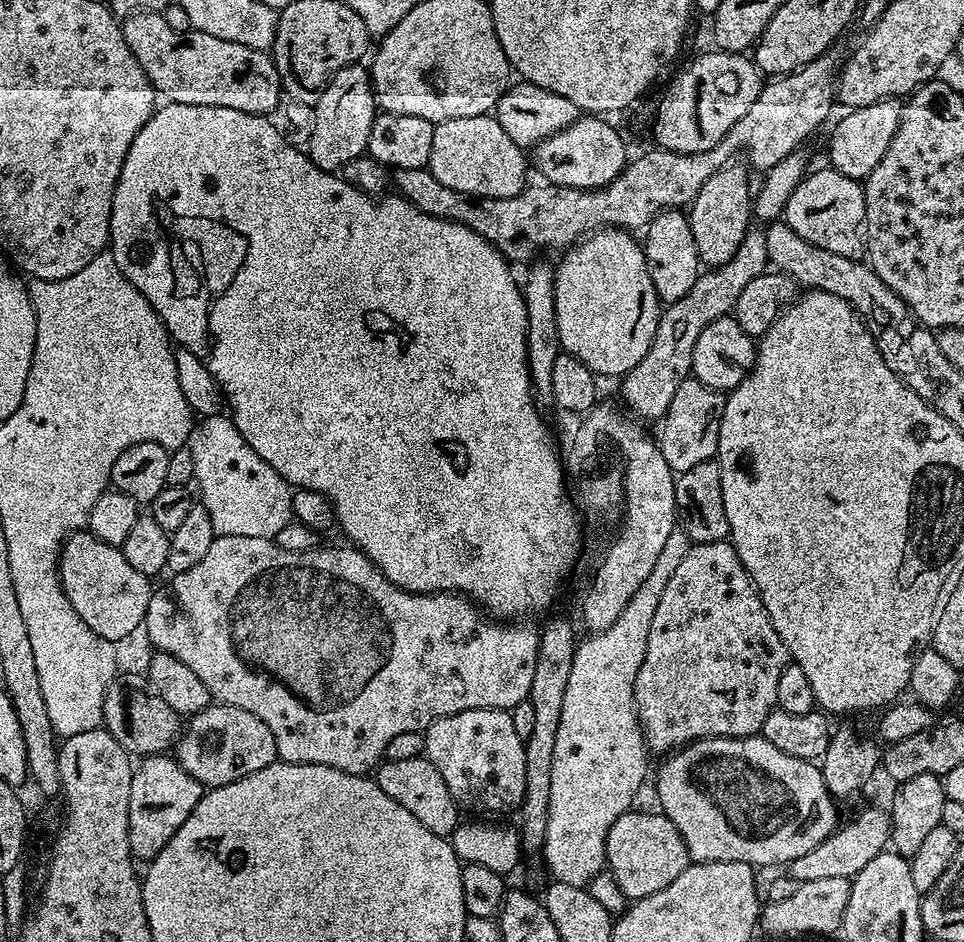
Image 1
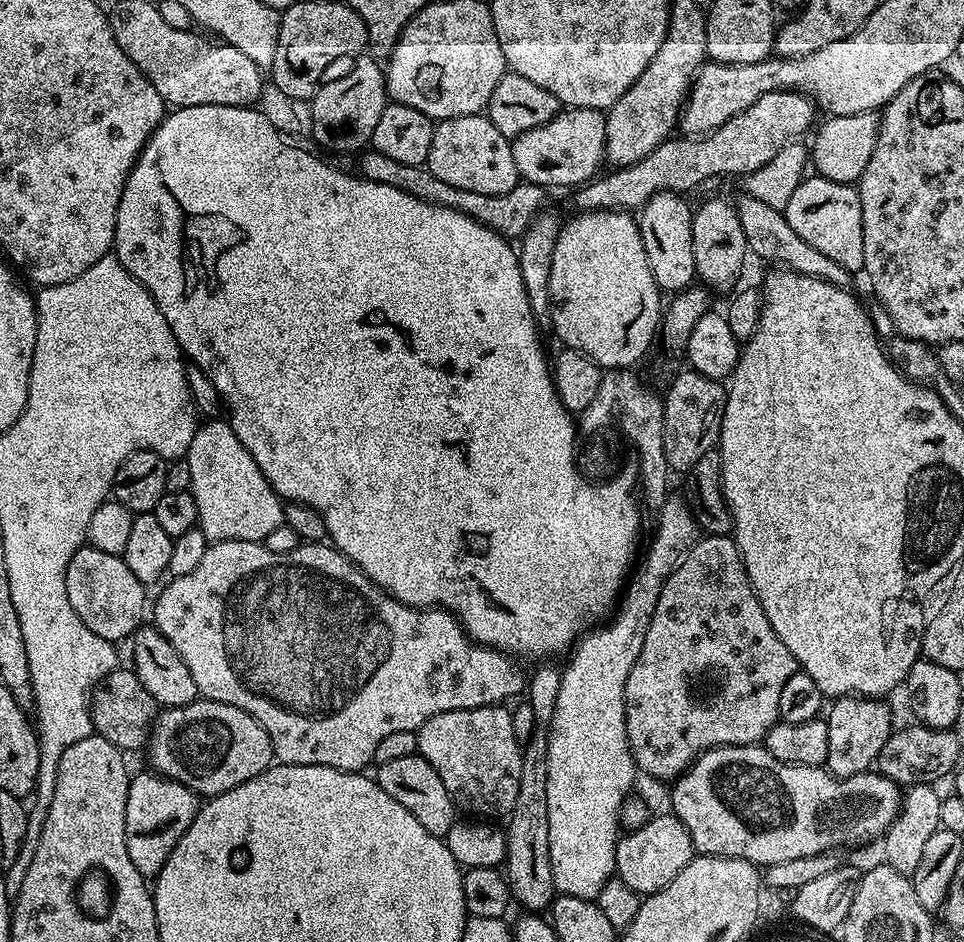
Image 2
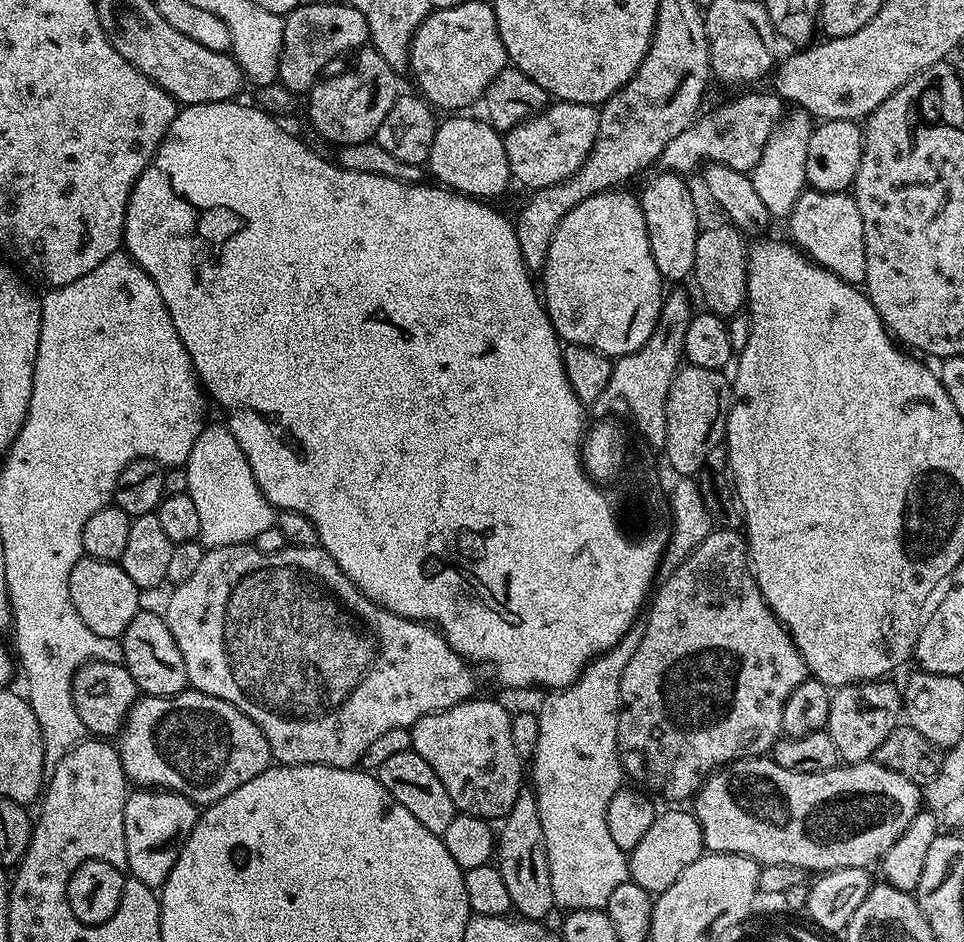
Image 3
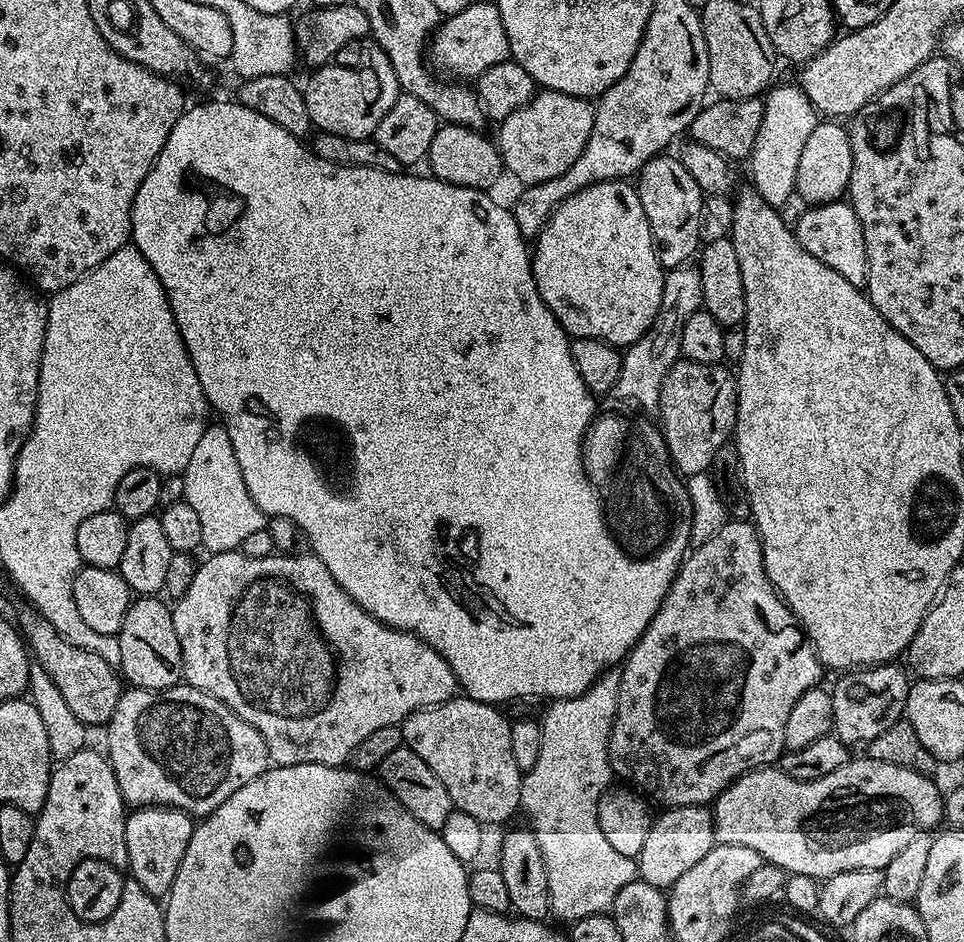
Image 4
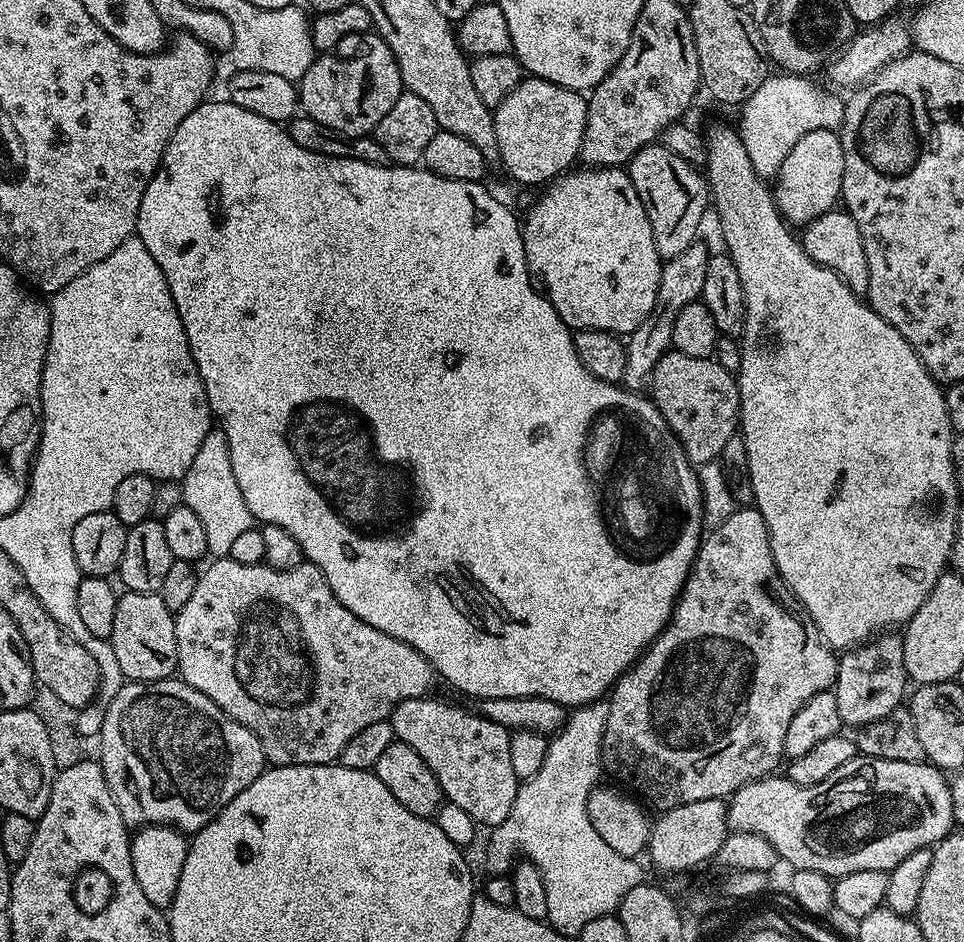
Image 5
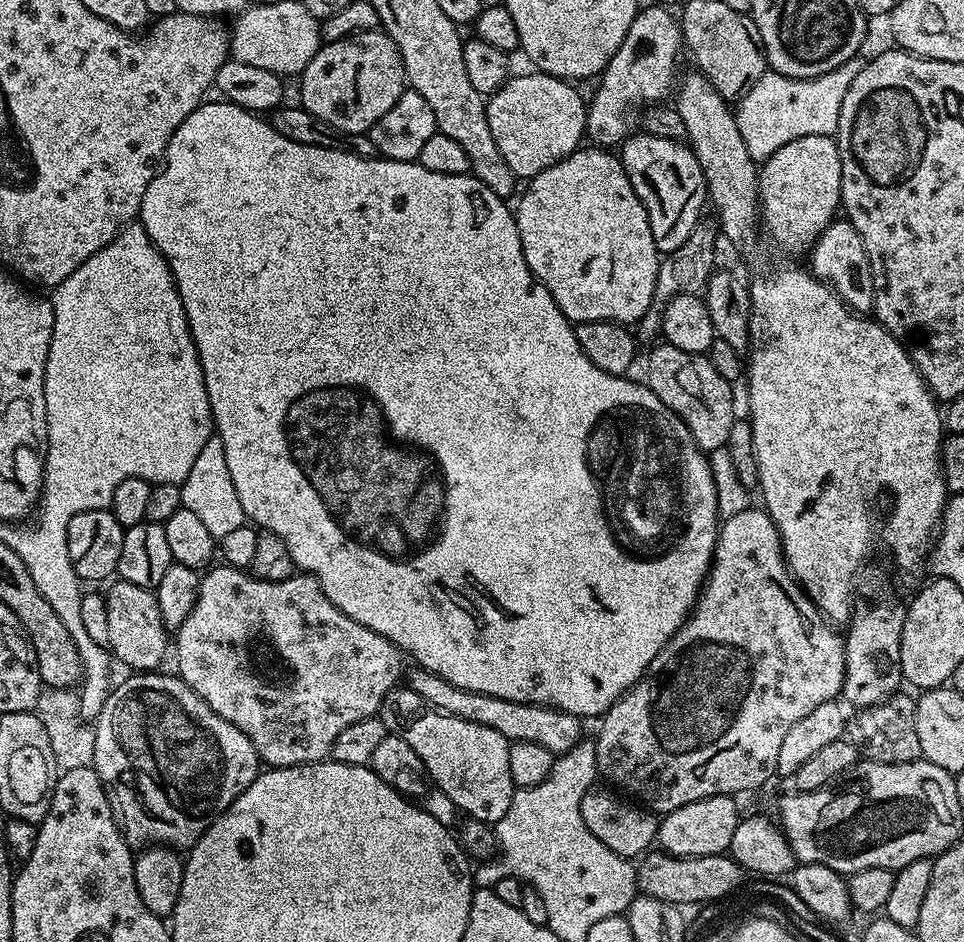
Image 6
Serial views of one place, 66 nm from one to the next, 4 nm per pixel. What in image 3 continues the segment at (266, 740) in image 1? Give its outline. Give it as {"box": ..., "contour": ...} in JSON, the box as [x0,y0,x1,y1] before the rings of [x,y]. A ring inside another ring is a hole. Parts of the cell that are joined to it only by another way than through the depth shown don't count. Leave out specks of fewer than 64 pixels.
{"box":[118,690,272,806],"contour":[[[185,690],[177,696],[146,696],[141,695],[133,708],[128,711],[128,718],[124,722],[124,727],[118,733],[118,751],[120,761],[124,767],[124,773],[128,775],[129,781],[133,785],[140,788],[160,789],[165,792],[177,792],[186,798],[190,798],[198,806],[207,806],[218,802],[222,798],[226,798],[226,794],[230,794],[234,790],[238,790],[238,786],[242,786],[245,782],[250,782],[250,778],[254,778],[258,774],[262,774],[262,770],[266,770],[272,763],[272,751],[266,742],[266,738],[262,734],[259,726],[253,722],[246,714],[239,712],[234,706],[230,706],[230,702],[226,702],[222,698],[214,698],[205,692],[197,692],[195,690]]]}

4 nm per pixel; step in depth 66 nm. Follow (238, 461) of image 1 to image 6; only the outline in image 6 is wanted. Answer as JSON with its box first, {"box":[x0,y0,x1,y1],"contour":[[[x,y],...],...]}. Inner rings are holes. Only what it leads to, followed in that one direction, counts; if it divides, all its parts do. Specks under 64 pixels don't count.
{"box":[180,434,246,542],"contour":[[[215,434],[208,439],[206,446],[202,446],[190,474],[186,474],[180,485],[180,493],[184,503],[183,511],[195,514],[202,526],[210,530],[213,541],[219,542],[226,538],[226,534],[246,523],[242,502],[238,502],[238,490],[234,490],[234,481],[230,479],[230,469],[226,466],[226,450],[220,437]]]}

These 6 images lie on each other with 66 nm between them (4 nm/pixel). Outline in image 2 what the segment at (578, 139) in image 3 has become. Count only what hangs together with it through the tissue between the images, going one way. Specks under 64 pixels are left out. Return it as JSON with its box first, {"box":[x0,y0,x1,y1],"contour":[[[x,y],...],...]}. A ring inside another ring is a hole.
{"box":[512,107,606,190],"contour":[[[565,107],[550,122],[528,130],[526,134],[512,140],[514,166],[518,166],[521,177],[529,184],[539,184],[545,190],[551,188],[568,188],[571,184],[583,186],[601,171],[600,163],[605,163],[604,147],[606,146],[606,115],[599,108]]]}

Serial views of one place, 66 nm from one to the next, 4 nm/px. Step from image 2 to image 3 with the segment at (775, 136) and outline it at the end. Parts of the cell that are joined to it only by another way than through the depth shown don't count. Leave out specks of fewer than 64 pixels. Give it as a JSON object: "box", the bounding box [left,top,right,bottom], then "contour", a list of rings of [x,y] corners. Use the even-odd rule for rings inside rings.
{"box":[658,90,786,174],"contour":[[[756,90],[745,91],[748,92],[745,96],[728,100],[725,104],[718,105],[713,112],[705,111],[703,115],[693,120],[689,128],[682,130],[682,134],[678,134],[678,138],[674,138],[674,142],[670,142],[666,150],[662,150],[658,161],[659,167],[665,172],[689,174],[688,172],[694,171],[696,167],[697,171],[701,166],[710,163],[730,166],[730,170],[738,170],[745,174],[751,173],[752,168],[758,166],[758,158],[762,158],[762,150],[766,150],[766,142],[772,137],[776,125],[780,123],[786,112],[785,101],[781,100],[775,91],[752,91]]]}

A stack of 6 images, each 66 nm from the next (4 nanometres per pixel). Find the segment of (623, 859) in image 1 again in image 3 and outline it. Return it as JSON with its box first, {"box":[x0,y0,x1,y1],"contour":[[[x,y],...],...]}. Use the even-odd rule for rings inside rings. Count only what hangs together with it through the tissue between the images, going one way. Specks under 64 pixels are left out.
{"box":[627,811,705,894],"contour":[[[661,811],[654,826],[646,830],[642,842],[638,842],[638,846],[634,846],[631,852],[627,853],[628,875],[632,882],[647,892],[659,894],[674,886],[674,878],[678,878],[678,874],[682,874],[682,870],[686,870],[686,866],[704,855],[705,851],[700,823],[691,811]]]}

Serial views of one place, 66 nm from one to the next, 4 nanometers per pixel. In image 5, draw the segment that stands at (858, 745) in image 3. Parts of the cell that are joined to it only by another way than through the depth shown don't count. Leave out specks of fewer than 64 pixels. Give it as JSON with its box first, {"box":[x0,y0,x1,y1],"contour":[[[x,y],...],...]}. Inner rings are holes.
{"box":[834,635,909,726],"contour":[[[881,635],[875,642],[864,643],[839,657],[834,691],[838,698],[838,714],[845,725],[863,726],[886,718],[905,703],[909,688],[904,646],[899,635]]]}

